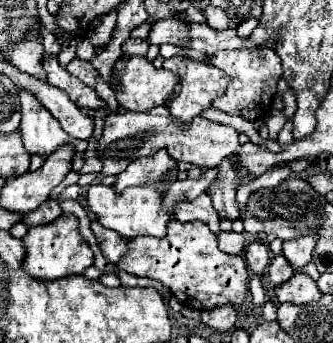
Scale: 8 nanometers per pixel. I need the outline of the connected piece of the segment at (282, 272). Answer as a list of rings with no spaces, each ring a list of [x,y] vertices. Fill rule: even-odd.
[[[283,255],[273,257],[273,261],[271,261],[271,265],[269,265],[269,279],[271,279],[273,285],[285,283],[287,279],[293,277],[293,273],[295,273],[295,271],[293,271],[291,263],[289,263]]]

